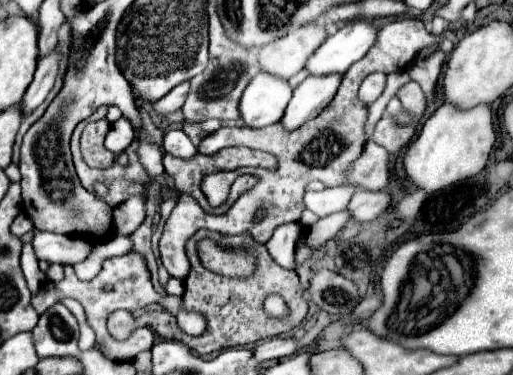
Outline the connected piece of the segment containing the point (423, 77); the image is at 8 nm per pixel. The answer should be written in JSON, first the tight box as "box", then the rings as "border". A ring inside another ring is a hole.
{"box":[408,52,444,104],"border":[[[436,52],[432,54],[432,58],[424,60],[424,64],[412,64],[408,68],[408,74],[412,80],[416,80],[424,94],[426,94],[426,104],[434,102],[434,94],[436,94],[436,84],[438,84],[438,78],[440,78],[440,72],[442,72],[442,64],[444,64],[444,52]]]}

